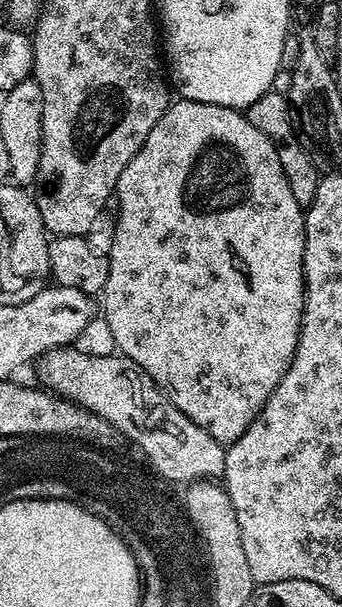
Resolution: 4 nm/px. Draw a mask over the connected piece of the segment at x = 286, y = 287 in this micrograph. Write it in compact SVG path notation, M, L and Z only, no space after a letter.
M174 99L169 109L155 122L155 130L147 134L147 142L127 162L115 193L115 204L121 207L117 216L117 229L113 232L113 241L107 247L109 273L105 283L105 324L109 327L109 336L117 343L116 351L133 363L140 371L148 374L156 382L161 393L171 403L183 410L195 426L207 430L211 438L228 446L238 440L255 422L271 394L279 386L283 374L293 361L293 355L301 333L301 312L305 308L305 214L291 195L291 186L287 186L287 174L279 162L277 145L255 130L244 114L235 108L224 108L207 102Z

